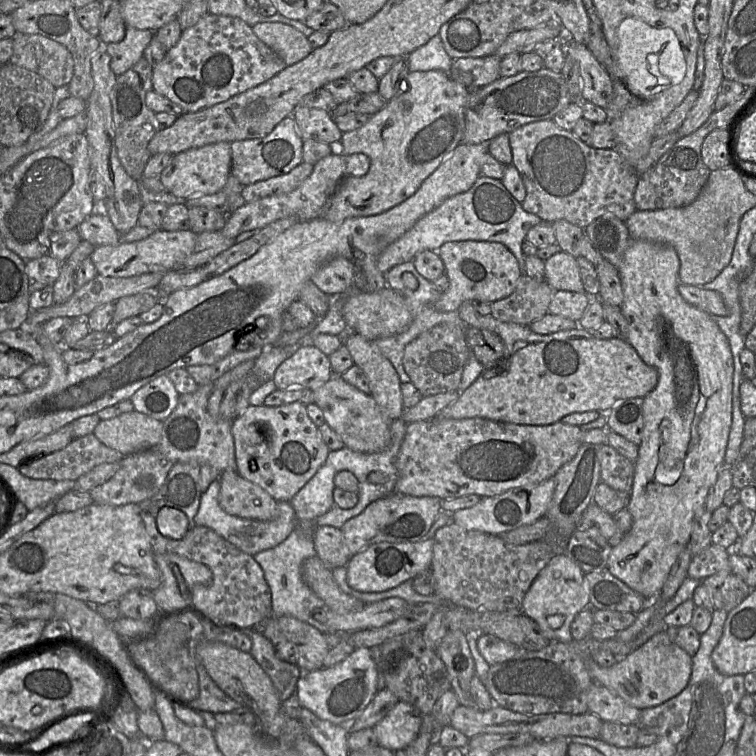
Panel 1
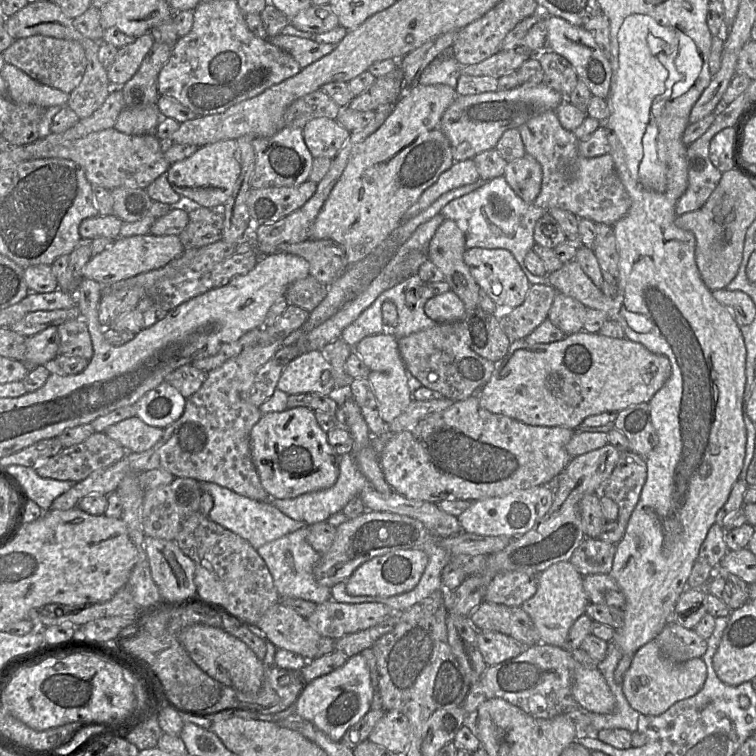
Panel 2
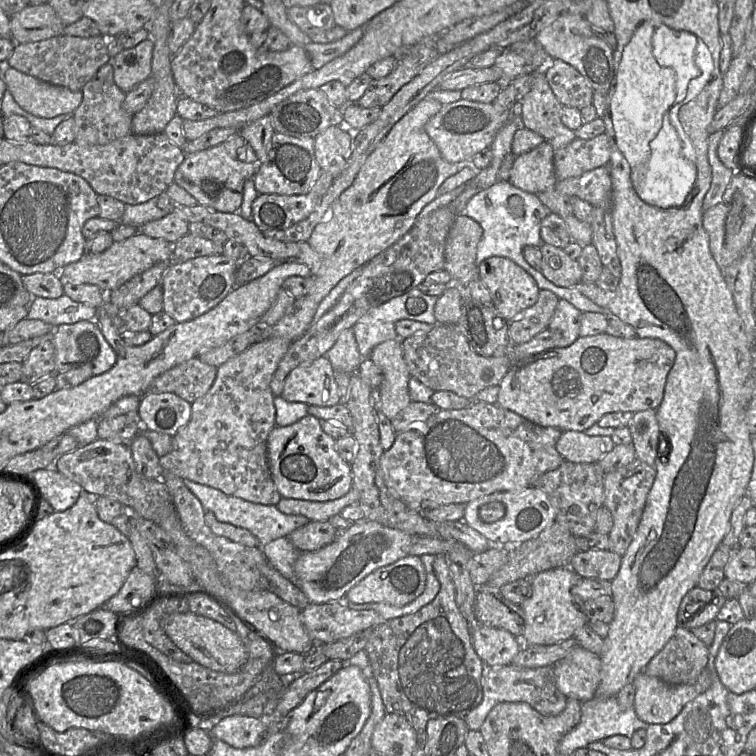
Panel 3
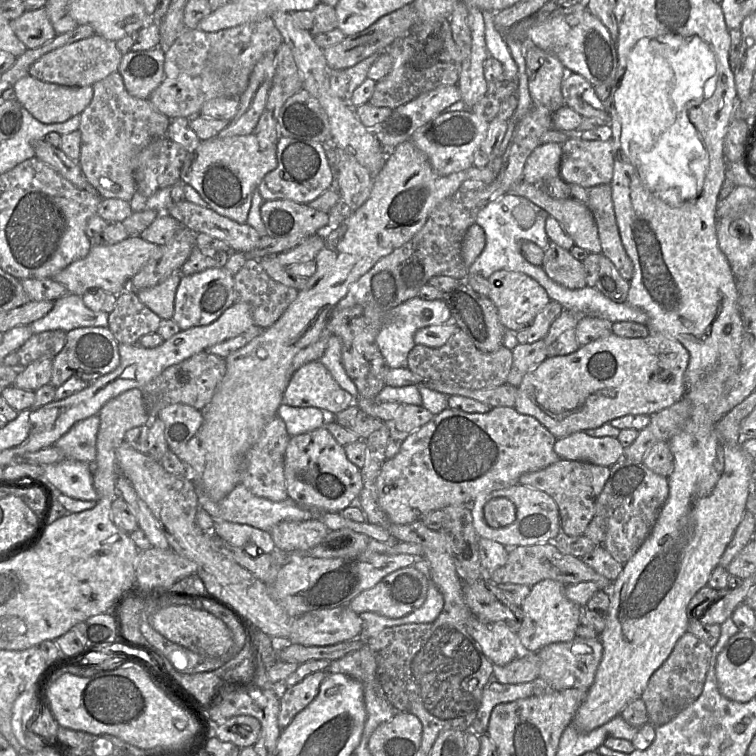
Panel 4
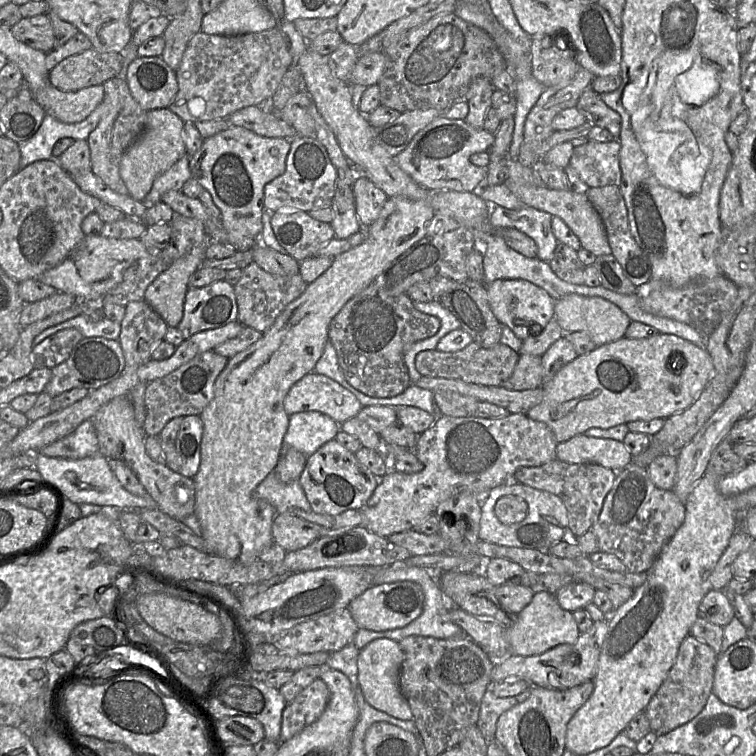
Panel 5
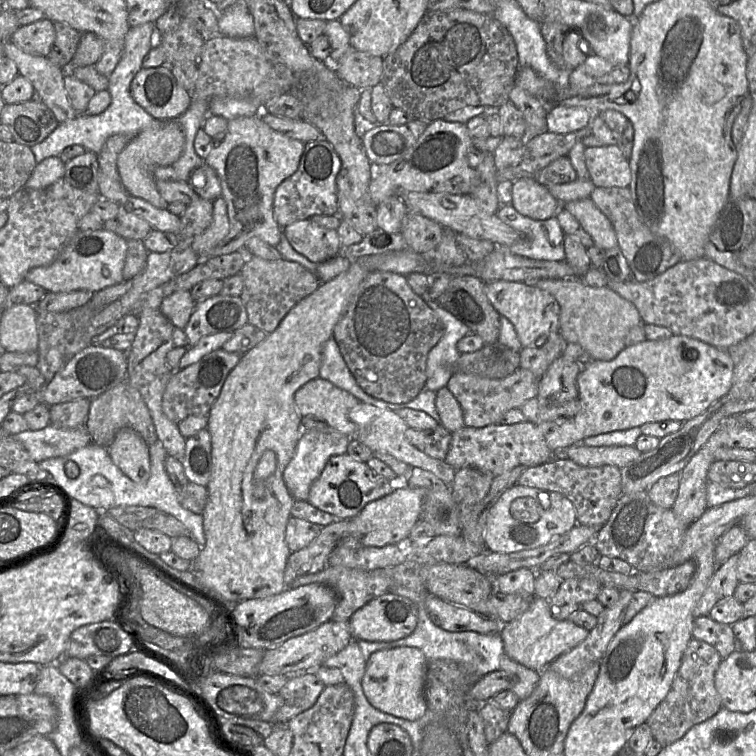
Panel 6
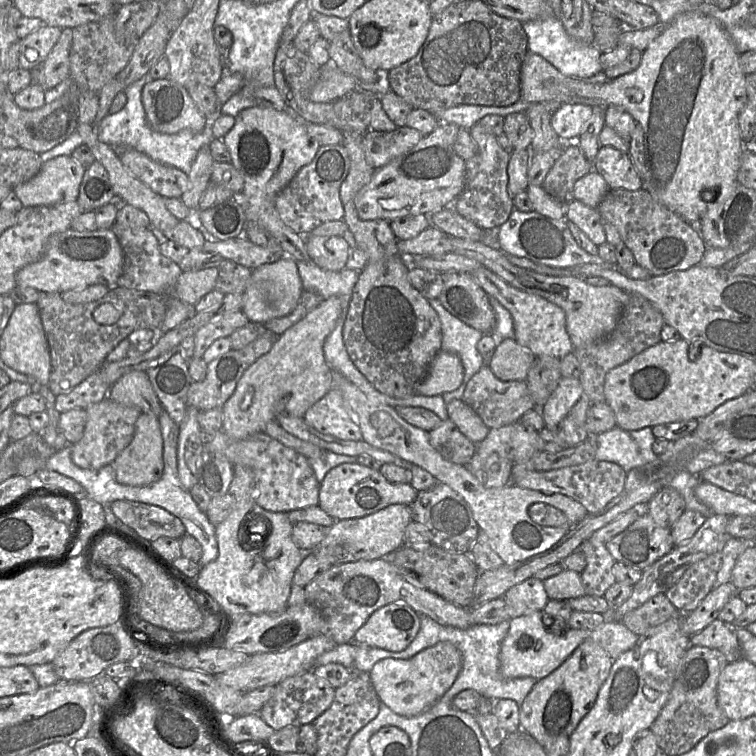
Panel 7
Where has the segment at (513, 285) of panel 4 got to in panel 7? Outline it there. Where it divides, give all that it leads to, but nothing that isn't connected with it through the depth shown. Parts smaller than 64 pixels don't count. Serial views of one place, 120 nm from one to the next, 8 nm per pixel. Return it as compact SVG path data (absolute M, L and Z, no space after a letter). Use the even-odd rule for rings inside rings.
M482 264L470 274L489 297L496 298L510 312L515 340L519 345L530 350L535 358L550 356L562 360L566 355L574 352L574 346L566 329L565 312L559 306L511 286Z

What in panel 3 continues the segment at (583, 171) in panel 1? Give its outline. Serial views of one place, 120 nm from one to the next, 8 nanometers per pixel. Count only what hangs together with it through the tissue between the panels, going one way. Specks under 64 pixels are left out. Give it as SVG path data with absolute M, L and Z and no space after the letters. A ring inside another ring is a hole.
M543 71L532 74L531 89L521 101L521 123L524 128L541 135L556 152L576 138L575 132L562 123L563 105L553 93ZM609 165L585 172L579 177L558 179L554 189L569 197L578 197L593 207L611 210L613 189Z

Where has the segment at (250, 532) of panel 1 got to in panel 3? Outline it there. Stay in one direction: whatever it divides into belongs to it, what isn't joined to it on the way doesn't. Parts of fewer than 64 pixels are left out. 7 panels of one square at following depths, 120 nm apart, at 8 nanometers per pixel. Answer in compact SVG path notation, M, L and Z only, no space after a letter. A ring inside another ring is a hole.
M184 480L186 487L198 498L205 511L211 511L220 522L232 524L249 530L259 540L260 547L273 540L288 535L299 527L307 525L311 520L303 515L284 514L275 505L253 503L227 494L214 487L191 480Z

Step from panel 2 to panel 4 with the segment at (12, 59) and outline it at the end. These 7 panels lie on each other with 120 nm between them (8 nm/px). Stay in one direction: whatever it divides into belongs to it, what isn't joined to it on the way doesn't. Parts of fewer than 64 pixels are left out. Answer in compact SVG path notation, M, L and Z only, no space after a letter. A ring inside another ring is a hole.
M94 34L43 55L29 68L29 76L43 82L69 87L92 86L111 73L118 72L122 56L115 42Z

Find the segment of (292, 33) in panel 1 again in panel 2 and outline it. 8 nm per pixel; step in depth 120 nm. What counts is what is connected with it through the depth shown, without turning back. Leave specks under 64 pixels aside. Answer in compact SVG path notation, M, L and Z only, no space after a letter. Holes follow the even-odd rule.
M283 33L270 38L269 41L293 56L301 68L331 53L336 47L336 44L319 44L311 39Z

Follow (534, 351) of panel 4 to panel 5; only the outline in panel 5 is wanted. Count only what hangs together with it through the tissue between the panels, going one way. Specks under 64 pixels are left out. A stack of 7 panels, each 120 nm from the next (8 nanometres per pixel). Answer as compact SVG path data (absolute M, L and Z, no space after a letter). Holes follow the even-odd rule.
M520 354L517 365L508 380L502 383L504 388L514 391L536 389L543 384L542 357Z

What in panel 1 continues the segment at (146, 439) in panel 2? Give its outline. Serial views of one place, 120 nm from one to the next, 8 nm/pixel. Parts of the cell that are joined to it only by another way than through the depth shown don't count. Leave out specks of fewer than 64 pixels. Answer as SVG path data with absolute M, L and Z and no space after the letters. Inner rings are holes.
M133 410L117 417L100 420L93 434L121 456L156 448L163 422Z

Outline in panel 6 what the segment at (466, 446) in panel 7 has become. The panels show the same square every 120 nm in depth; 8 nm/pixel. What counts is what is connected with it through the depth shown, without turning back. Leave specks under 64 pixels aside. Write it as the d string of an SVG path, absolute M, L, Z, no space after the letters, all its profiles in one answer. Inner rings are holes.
M440 423L433 429L417 430L409 427L405 432L410 444L424 454L442 461L449 450L451 435Z

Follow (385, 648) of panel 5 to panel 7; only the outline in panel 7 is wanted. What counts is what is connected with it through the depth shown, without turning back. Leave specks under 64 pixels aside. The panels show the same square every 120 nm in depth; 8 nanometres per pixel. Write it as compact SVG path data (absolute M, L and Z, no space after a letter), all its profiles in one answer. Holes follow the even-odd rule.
M441 642L409 659L382 659L369 672L370 680L382 704L402 716L415 716L433 706L453 685L462 667L458 648Z

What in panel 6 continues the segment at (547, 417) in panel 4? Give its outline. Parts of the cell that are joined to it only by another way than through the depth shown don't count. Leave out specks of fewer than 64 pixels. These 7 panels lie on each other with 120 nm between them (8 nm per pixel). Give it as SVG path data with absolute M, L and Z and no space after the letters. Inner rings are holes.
M687 336L645 340L625 347L613 360L590 360L577 378L581 410L572 418L538 425L553 452L565 451L590 436L667 420L691 420L724 395L732 385L734 363L726 350Z

